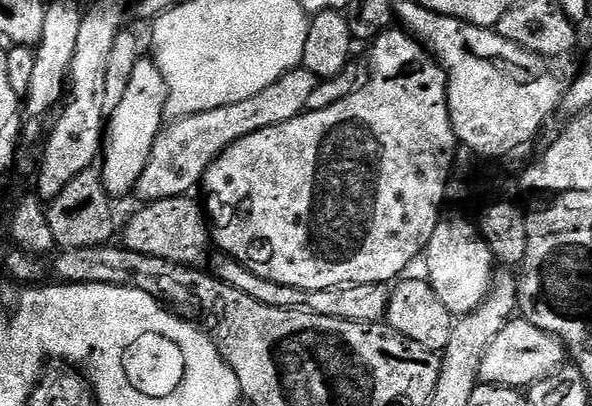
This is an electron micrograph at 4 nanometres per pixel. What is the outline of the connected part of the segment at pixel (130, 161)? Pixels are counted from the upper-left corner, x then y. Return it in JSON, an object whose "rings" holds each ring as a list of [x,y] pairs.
{"rings":[[[140,59],[133,67],[129,87],[121,95],[121,103],[110,110],[105,126],[105,140],[101,150],[101,172],[107,192],[119,199],[134,194],[137,179],[145,171],[145,163],[153,151],[153,143],[165,124],[167,112],[167,84],[153,59]]]}

